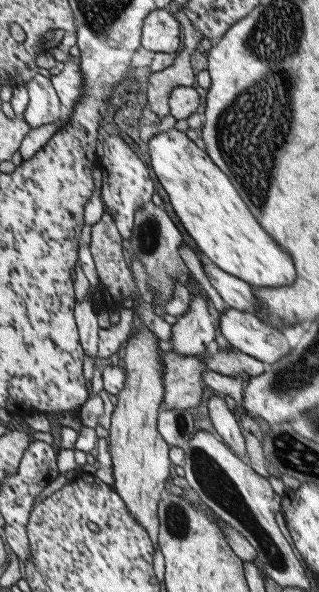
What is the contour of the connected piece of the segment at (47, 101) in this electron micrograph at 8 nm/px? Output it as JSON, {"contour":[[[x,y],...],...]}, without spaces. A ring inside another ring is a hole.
{"contour":[[[41,73],[27,83],[31,102],[24,116],[33,129],[57,123],[66,116],[67,111],[56,85],[51,76],[47,78]]]}

